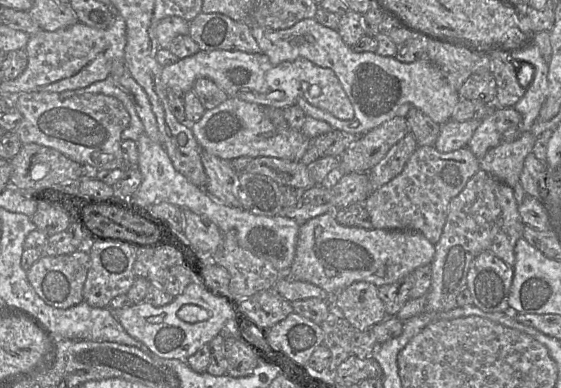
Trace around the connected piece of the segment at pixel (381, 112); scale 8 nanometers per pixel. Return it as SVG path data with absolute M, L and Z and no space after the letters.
M315 18L301 20L283 30L251 26L251 32L261 53L273 64L305 58L335 73L351 101L354 110L352 120L340 120L303 98L299 98L296 105L306 116L325 121L333 129L345 133L362 136L397 116L399 107L405 103L413 105L434 122L443 125L450 121L455 106L461 100L458 91L450 85L445 74L428 59L402 63L395 57L384 57L372 52L353 52L344 43L338 31L319 24Z

